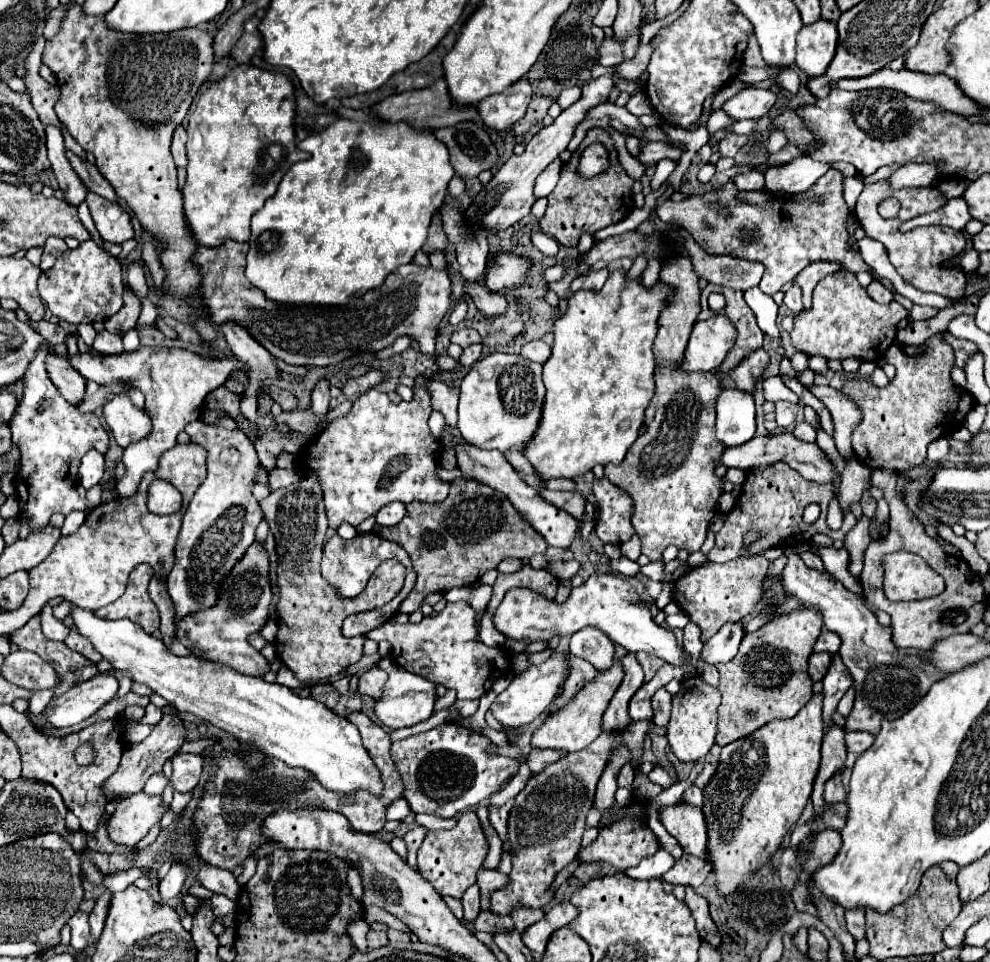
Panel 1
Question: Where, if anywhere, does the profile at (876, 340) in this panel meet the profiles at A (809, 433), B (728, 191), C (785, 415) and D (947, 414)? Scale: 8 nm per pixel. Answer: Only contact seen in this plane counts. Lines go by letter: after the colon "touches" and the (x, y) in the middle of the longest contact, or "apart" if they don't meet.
A: apart
B: touches (849, 270)
C: apart
D: touches (869, 360)

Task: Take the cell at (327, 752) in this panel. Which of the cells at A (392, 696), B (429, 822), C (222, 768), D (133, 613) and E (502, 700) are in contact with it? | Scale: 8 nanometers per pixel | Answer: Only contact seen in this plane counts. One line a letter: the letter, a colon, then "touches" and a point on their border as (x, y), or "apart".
A: apart
B: apart
C: touches (332, 790)
D: touches (124, 618)
E: apart

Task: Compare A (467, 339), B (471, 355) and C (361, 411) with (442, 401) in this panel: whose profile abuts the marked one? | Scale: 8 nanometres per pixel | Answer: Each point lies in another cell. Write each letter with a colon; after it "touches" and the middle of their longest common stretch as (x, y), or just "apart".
A: apart
B: apart
C: touches (430, 395)

